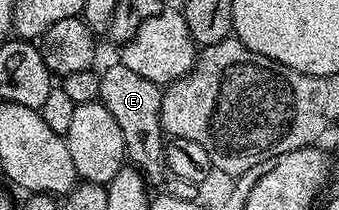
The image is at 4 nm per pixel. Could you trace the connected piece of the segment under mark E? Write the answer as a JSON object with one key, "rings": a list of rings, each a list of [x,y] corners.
{"rings":[[[113,64],[108,71],[100,74],[100,94],[98,101],[108,109],[110,116],[118,120],[118,128],[122,128],[126,158],[145,179],[153,180],[165,173],[164,147],[166,135],[160,126],[161,87],[155,82],[146,80],[146,76],[138,76],[131,68]]]}

